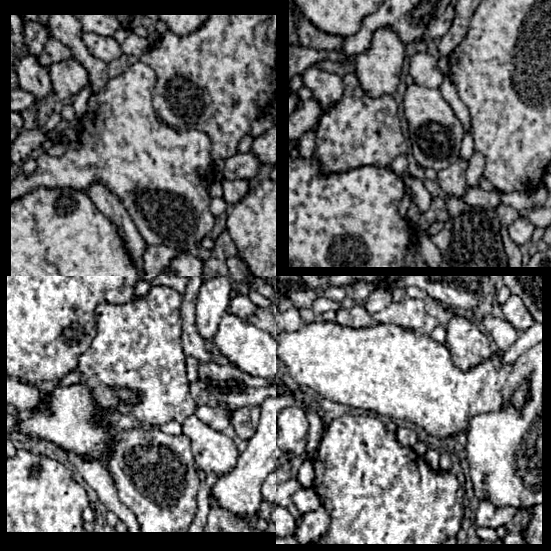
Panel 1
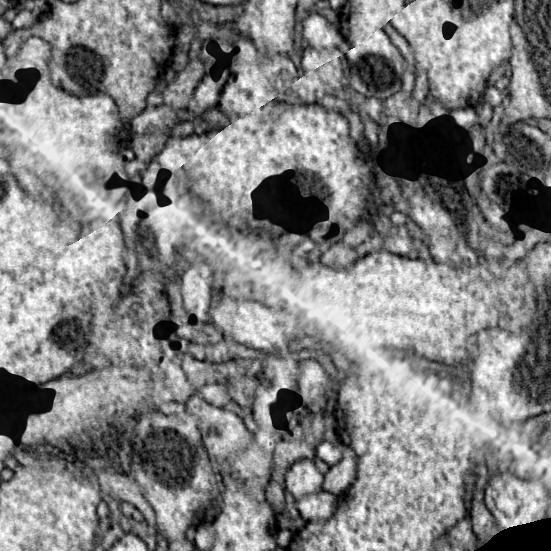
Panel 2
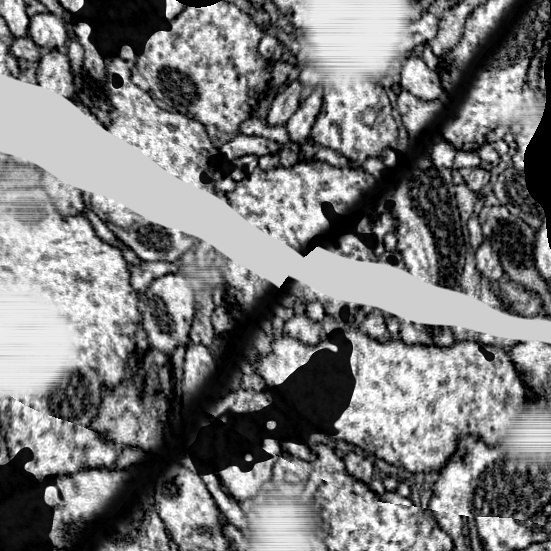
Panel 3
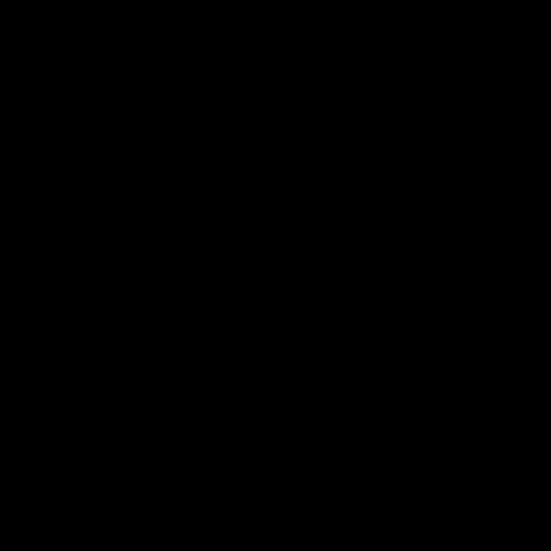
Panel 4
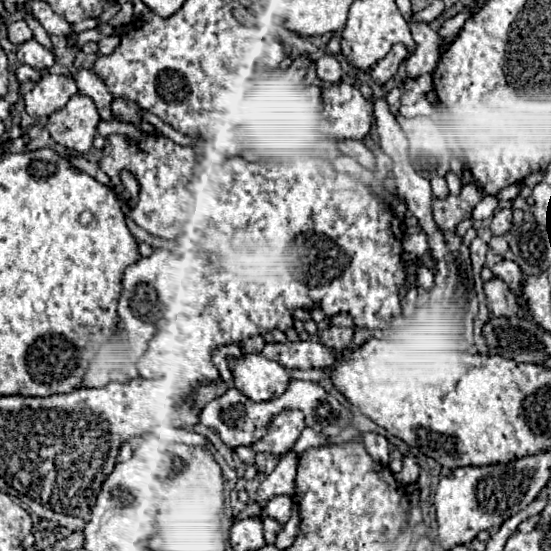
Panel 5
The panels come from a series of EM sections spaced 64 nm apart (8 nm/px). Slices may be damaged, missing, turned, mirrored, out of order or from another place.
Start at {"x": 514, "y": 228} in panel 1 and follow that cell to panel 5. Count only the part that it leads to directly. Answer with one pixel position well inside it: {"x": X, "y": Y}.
{"x": 503, "y": 221}

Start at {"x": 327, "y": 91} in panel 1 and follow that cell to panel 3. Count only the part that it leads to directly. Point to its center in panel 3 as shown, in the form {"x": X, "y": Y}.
{"x": 309, "y": 75}

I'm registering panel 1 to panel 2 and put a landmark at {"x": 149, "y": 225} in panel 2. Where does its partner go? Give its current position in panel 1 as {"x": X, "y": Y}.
{"x": 174, "y": 275}

